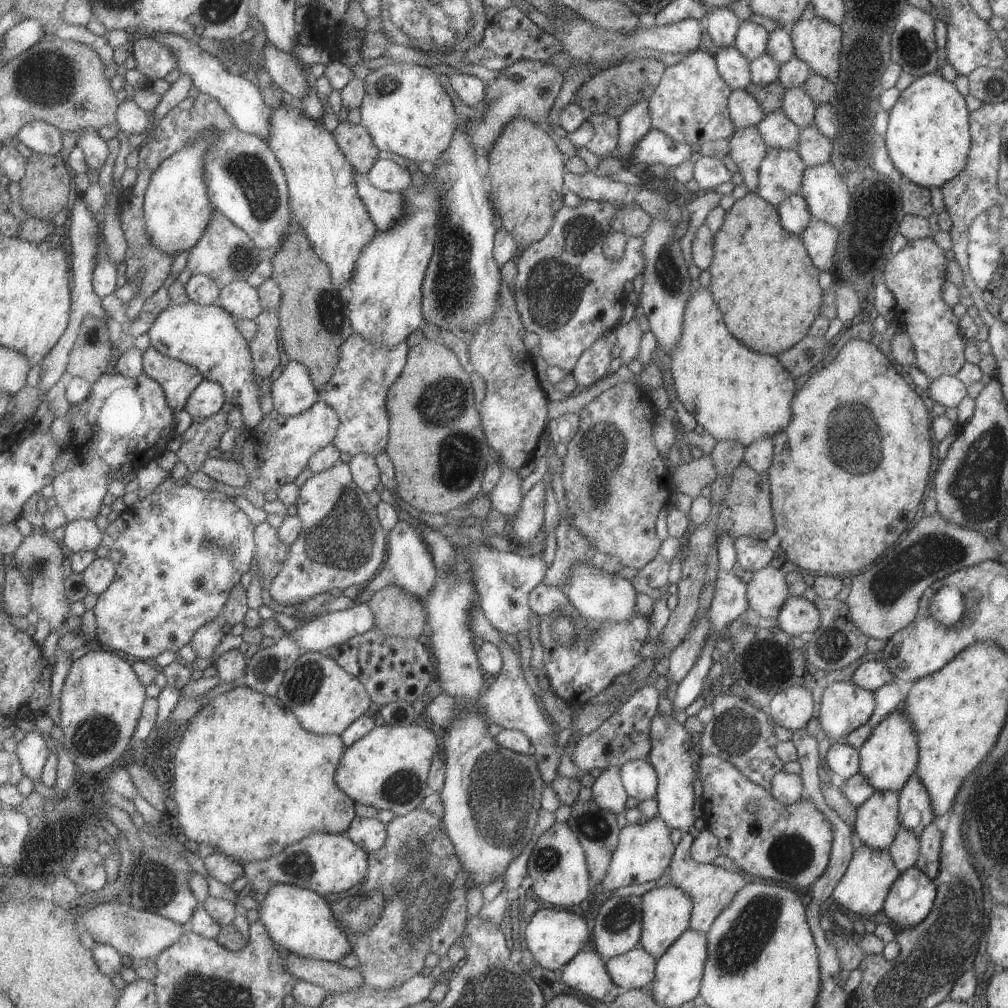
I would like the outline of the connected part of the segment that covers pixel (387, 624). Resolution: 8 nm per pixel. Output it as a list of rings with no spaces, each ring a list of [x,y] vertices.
[[[391,584],[377,592],[368,604],[378,617],[376,628],[389,636],[421,638],[428,634],[428,610],[423,600]]]

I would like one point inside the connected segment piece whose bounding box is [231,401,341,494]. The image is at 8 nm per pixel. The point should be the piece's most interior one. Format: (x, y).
(277, 450)

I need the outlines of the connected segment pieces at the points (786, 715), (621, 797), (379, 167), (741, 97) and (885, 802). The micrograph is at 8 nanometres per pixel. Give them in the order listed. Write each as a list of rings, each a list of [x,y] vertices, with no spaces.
[[[803,686],[777,692],[766,710],[766,716],[772,724],[791,732],[806,726],[812,715],[815,715],[812,695]]]
[[[619,767],[603,768],[590,789],[591,799],[599,806],[599,810],[616,816],[625,812],[628,796],[622,786]]]
[[[383,156],[369,172],[368,178],[375,188],[381,191],[404,192],[413,185],[411,170]]]
[[[739,88],[730,90],[728,110],[735,129],[756,126],[761,122],[764,114],[761,106],[757,104],[757,100]]]
[[[873,791],[856,808],[854,830],[861,844],[871,850],[885,850],[895,839],[899,826],[898,792]]]

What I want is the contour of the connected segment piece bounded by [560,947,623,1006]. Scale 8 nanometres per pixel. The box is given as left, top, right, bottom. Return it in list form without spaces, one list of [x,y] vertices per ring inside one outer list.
[[[591,947],[580,951],[560,971],[560,980],[565,982],[565,986],[606,1006],[619,996],[619,992],[623,992],[609,980],[605,964]]]

